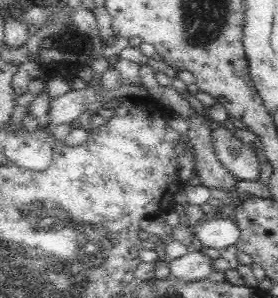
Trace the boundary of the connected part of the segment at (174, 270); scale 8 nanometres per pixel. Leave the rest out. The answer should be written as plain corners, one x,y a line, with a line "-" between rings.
193,249
185,255
172,259
168,264
170,277
183,282
198,282
207,279
211,273
211,261
203,252

